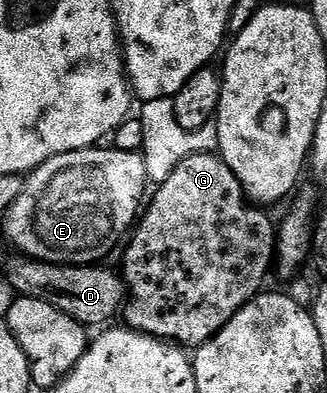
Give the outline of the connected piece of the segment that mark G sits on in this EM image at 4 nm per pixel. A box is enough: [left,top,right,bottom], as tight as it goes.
[121,152,277,350]

